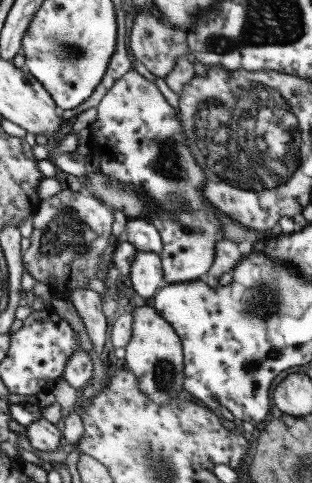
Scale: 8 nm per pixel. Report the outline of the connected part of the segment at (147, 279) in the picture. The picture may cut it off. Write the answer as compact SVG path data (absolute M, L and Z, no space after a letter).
M136 251L128 276L135 293L145 300L165 285L160 257L152 251Z

